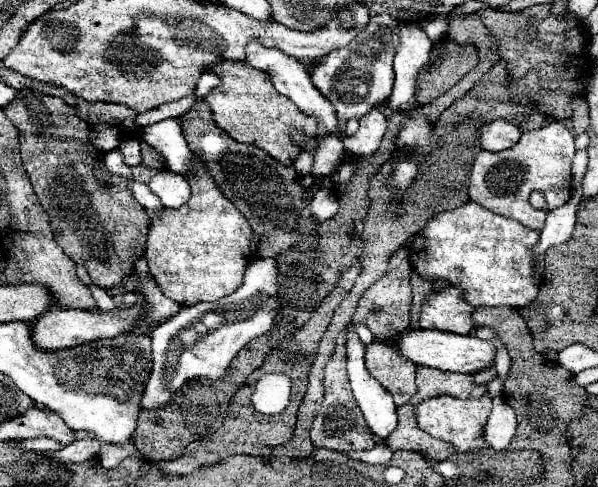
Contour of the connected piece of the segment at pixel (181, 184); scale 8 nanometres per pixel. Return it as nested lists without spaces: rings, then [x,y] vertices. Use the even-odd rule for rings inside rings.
[[[165,170],[151,178],[149,190],[161,200],[161,204],[165,204],[165,208],[179,208],[191,196],[187,180],[181,174],[171,174]]]

